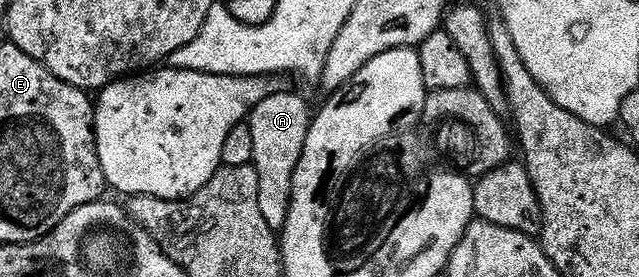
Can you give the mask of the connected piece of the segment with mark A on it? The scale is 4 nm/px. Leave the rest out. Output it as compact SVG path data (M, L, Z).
M278 90L250 108L246 121L251 129L252 162L256 172L256 196L260 212L273 231L279 231L287 216L292 172L303 151L304 136L310 126L310 107L294 90Z

